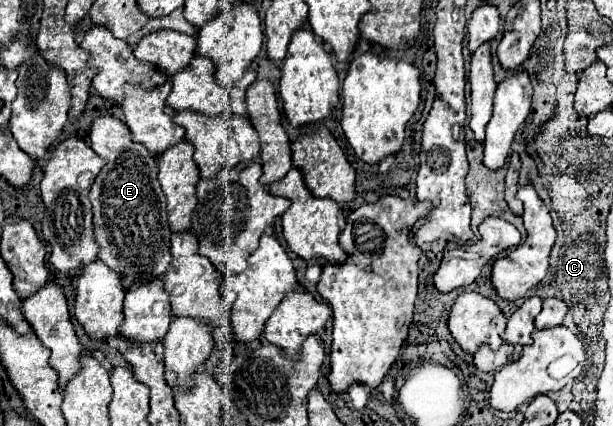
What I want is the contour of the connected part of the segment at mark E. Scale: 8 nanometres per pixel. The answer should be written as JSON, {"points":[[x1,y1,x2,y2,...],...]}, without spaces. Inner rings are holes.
{"points":[[100,114,92,122,88,138,90,138,92,150,106,162,90,188,90,202,94,210,94,238,96,238,96,244,100,246,98,258,108,268,124,274,124,280,122,280,124,288,128,288,128,284,136,280,146,278,138,274,156,274,162,278,172,256,170,256,170,228,166,222,166,196,158,182,158,166,154,156,148,152,148,148,144,148,142,144,136,144,130,136,128,126,122,120,114,118,112,114]]}

